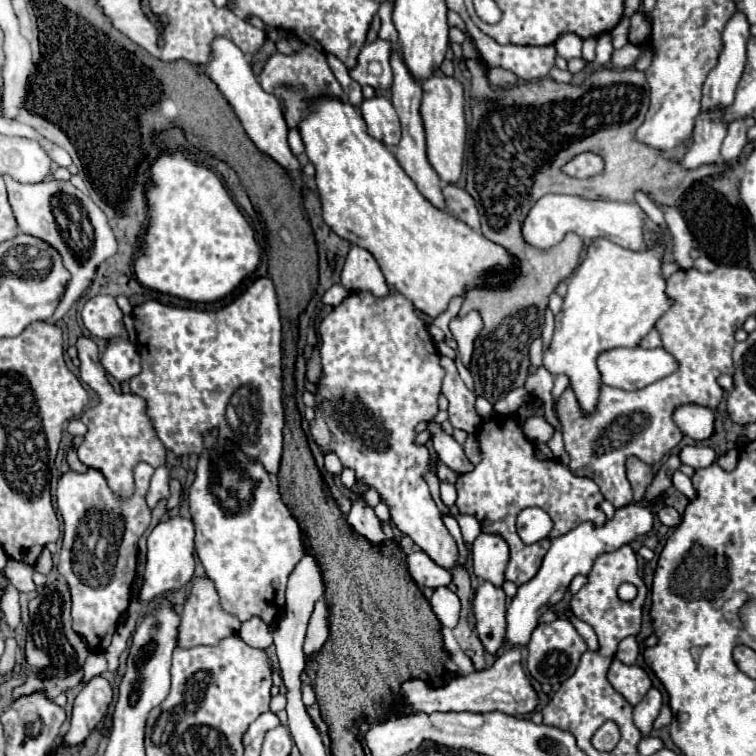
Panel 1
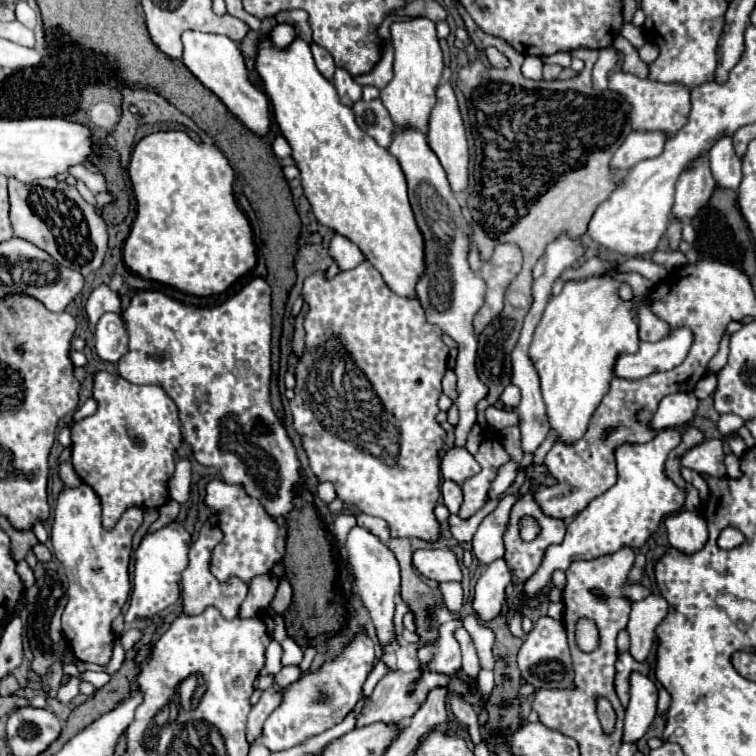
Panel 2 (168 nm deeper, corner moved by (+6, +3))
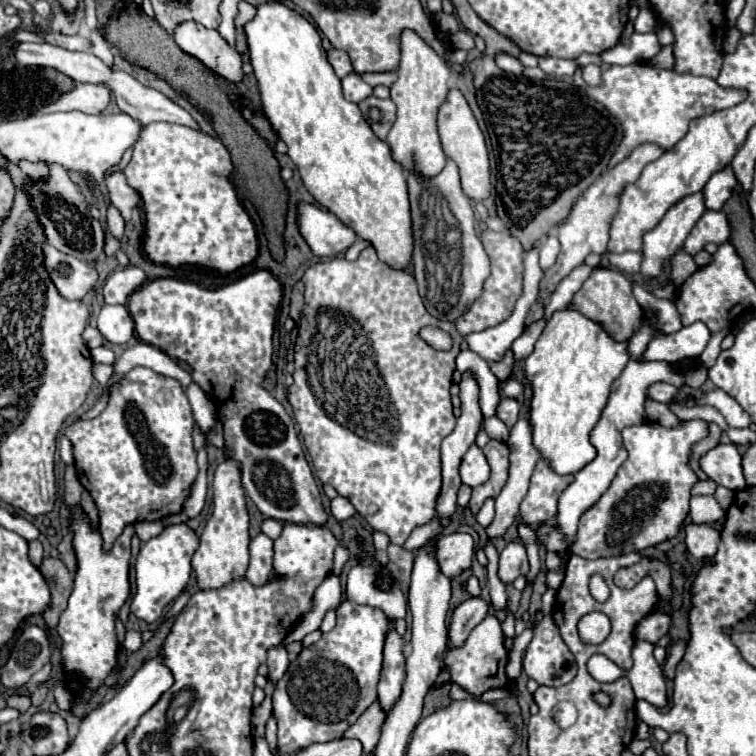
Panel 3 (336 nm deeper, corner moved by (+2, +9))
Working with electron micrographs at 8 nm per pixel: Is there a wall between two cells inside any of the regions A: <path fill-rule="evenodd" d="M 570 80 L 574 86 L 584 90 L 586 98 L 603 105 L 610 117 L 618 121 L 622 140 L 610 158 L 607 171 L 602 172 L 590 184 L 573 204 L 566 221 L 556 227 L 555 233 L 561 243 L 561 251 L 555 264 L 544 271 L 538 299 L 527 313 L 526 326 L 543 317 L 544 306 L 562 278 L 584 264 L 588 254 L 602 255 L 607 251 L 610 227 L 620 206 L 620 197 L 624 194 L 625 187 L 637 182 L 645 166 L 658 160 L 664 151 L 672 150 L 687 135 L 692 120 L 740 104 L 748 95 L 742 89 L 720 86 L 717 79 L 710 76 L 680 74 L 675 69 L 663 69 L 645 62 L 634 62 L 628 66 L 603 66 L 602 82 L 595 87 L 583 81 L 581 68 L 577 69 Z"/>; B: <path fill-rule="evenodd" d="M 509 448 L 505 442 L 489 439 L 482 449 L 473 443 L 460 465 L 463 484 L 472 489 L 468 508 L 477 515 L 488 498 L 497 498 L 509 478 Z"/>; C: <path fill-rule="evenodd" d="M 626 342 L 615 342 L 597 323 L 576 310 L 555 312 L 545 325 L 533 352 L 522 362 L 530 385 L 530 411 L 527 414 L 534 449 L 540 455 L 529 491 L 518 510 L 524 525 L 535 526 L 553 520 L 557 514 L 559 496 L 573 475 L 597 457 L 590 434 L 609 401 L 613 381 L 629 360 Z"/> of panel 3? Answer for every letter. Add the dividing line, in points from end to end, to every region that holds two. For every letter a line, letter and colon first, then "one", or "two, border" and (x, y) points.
A: two, border (663, 151), (656, 144), (644, 143), (637, 146), (623, 160), (607, 170)
B: two, border (482, 449), (490, 468), (490, 474), (483, 484), (471, 488)
C: two, border (540, 459), (559, 476), (572, 476)

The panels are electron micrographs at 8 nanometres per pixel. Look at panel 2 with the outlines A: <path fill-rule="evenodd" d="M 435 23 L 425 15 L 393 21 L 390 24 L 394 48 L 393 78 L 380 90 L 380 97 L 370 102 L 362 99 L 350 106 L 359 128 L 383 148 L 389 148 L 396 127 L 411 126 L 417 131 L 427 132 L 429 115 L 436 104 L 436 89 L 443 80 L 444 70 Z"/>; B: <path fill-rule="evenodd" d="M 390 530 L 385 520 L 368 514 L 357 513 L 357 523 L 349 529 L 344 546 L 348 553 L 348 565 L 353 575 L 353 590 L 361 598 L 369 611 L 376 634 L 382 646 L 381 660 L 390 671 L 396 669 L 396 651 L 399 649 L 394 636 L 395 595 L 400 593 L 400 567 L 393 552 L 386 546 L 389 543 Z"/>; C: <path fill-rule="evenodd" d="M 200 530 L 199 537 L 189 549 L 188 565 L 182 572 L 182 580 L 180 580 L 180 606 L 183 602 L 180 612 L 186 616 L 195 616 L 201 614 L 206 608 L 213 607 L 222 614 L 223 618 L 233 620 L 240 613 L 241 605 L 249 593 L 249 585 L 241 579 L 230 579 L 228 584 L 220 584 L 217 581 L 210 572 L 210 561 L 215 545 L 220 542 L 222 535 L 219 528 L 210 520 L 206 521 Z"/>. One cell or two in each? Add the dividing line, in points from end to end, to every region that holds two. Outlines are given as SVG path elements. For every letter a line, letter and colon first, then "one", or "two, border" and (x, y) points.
A: two, border (380, 97), (388, 112), (396, 126)
B: two, border (356, 525), (370, 529), (385, 545)
C: one

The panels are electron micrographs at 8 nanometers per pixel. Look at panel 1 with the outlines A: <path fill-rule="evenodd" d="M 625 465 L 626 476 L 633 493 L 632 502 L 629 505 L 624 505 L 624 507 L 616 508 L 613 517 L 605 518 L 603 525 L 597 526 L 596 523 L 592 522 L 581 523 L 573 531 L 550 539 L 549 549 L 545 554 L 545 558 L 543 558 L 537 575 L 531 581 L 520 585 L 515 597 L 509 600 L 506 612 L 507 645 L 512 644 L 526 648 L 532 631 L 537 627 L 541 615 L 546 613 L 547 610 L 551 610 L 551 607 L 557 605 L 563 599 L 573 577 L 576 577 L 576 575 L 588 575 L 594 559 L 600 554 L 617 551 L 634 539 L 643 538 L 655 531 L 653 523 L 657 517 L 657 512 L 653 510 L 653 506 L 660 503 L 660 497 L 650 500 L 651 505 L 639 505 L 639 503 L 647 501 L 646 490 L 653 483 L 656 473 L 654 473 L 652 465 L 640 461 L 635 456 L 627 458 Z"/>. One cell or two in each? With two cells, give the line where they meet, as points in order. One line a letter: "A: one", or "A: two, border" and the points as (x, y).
A: one

